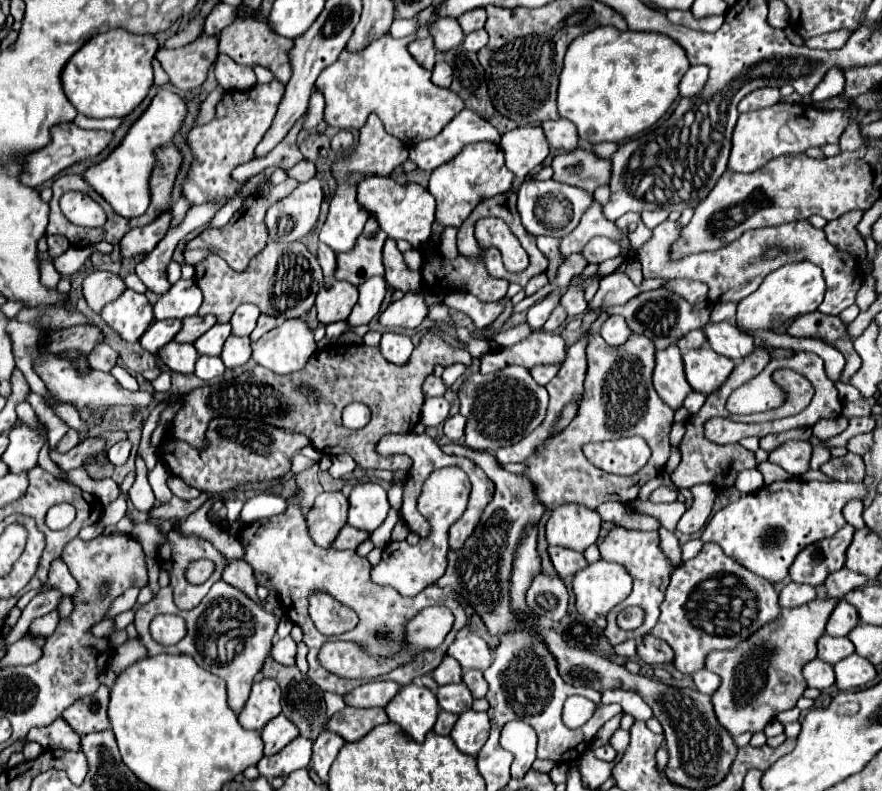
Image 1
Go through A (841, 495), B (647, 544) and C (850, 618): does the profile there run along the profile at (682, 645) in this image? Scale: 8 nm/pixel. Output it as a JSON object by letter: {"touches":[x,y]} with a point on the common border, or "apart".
{"A":{"touches":[739,563]},"B":{"touches":[663,601]},"C":"apart"}

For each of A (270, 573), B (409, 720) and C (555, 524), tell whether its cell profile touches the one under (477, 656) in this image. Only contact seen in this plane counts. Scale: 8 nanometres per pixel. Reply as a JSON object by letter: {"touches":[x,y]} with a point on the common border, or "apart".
{"A":{"touches":[451,643]},"B":"apart","C":"apart"}

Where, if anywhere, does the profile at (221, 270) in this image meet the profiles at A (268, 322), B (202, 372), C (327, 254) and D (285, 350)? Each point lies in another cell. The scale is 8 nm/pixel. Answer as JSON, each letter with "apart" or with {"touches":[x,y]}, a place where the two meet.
{"A":{"touches":[271,315]},"B":"apart","C":{"touches":[320,266]},"D":{"touches":[292,317]}}

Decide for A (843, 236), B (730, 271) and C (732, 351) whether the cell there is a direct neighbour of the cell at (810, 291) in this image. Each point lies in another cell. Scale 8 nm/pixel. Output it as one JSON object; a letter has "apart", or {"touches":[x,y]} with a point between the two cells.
{"A":"apart","B":{"touches":[789,263]},"C":{"touches":[739,328]}}

